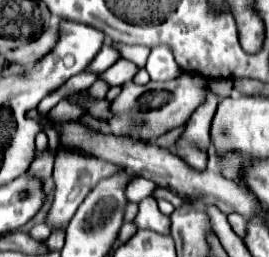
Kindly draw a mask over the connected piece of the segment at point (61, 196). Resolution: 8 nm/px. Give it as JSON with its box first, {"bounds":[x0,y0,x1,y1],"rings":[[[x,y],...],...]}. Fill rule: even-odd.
{"bounds":[45,148,121,232],"rings":[[[57,148],[53,158],[55,158],[55,166],[53,166],[55,196],[53,196],[53,204],[51,204],[51,208],[47,212],[47,218],[45,218],[45,224],[51,228],[51,232],[65,230],[65,226],[69,224],[71,216],[75,214],[75,210],[79,208],[79,204],[89,194],[89,190],[95,188],[101,178],[107,178],[107,176],[115,174],[117,170],[121,170],[119,166],[115,166],[111,162],[105,162],[101,158],[85,156],[85,154],[79,154],[79,152],[69,152],[69,150],[63,150],[63,148]]]}

